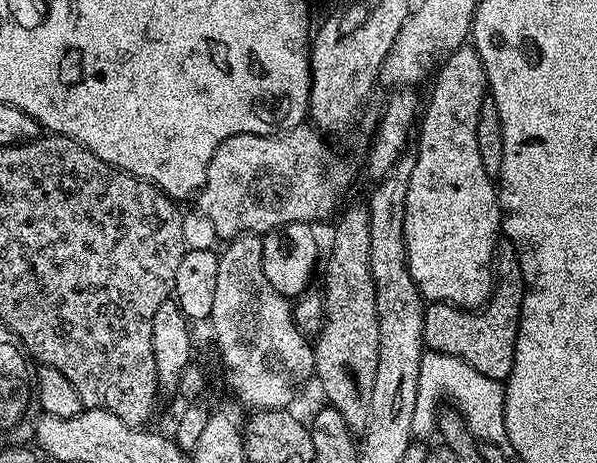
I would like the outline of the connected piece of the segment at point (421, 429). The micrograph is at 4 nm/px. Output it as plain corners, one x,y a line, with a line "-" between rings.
426,352
421,359
419,367
419,391
417,392
417,414
411,419
413,436
417,439
425,439
437,428
437,413
433,405
440,406
441,393
450,397
452,404
461,414
469,432
477,441
495,443
502,447
508,446
507,427
505,426
505,387
502,382
495,379
487,379
475,367
471,367
463,359
452,357
446,353

